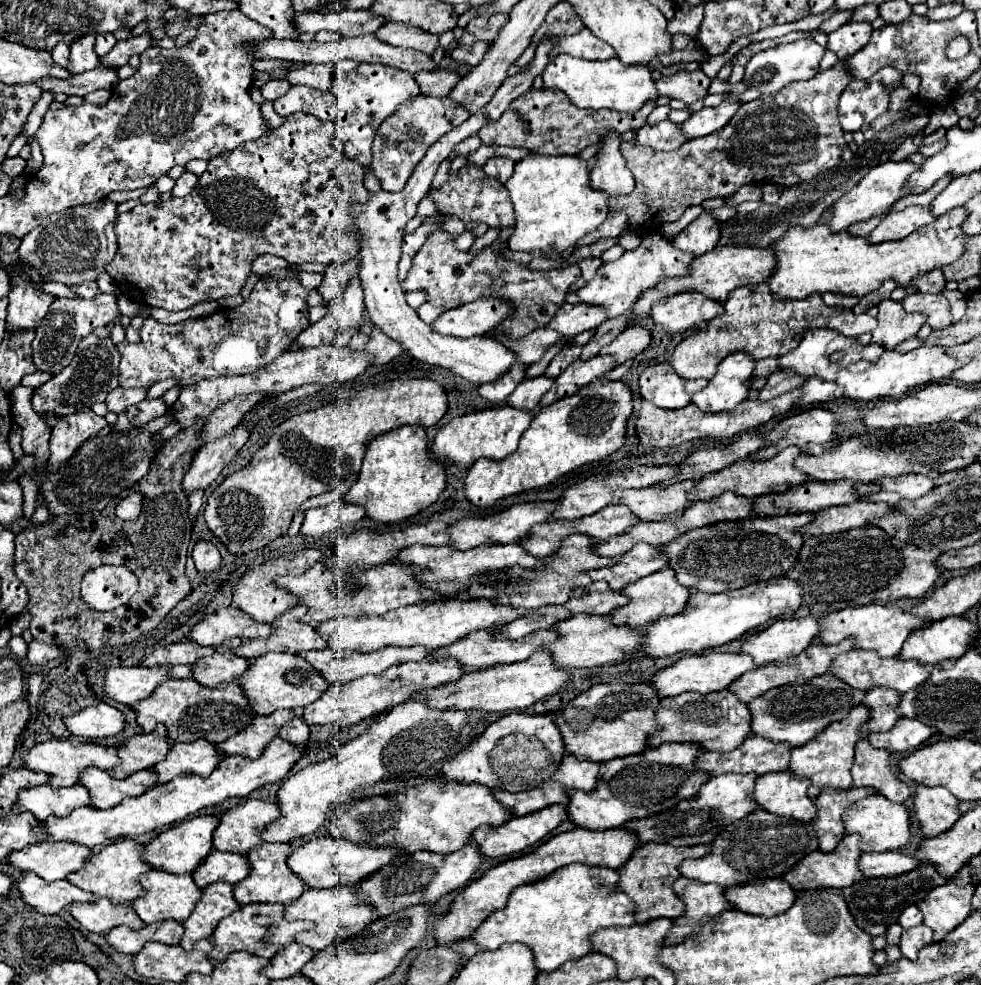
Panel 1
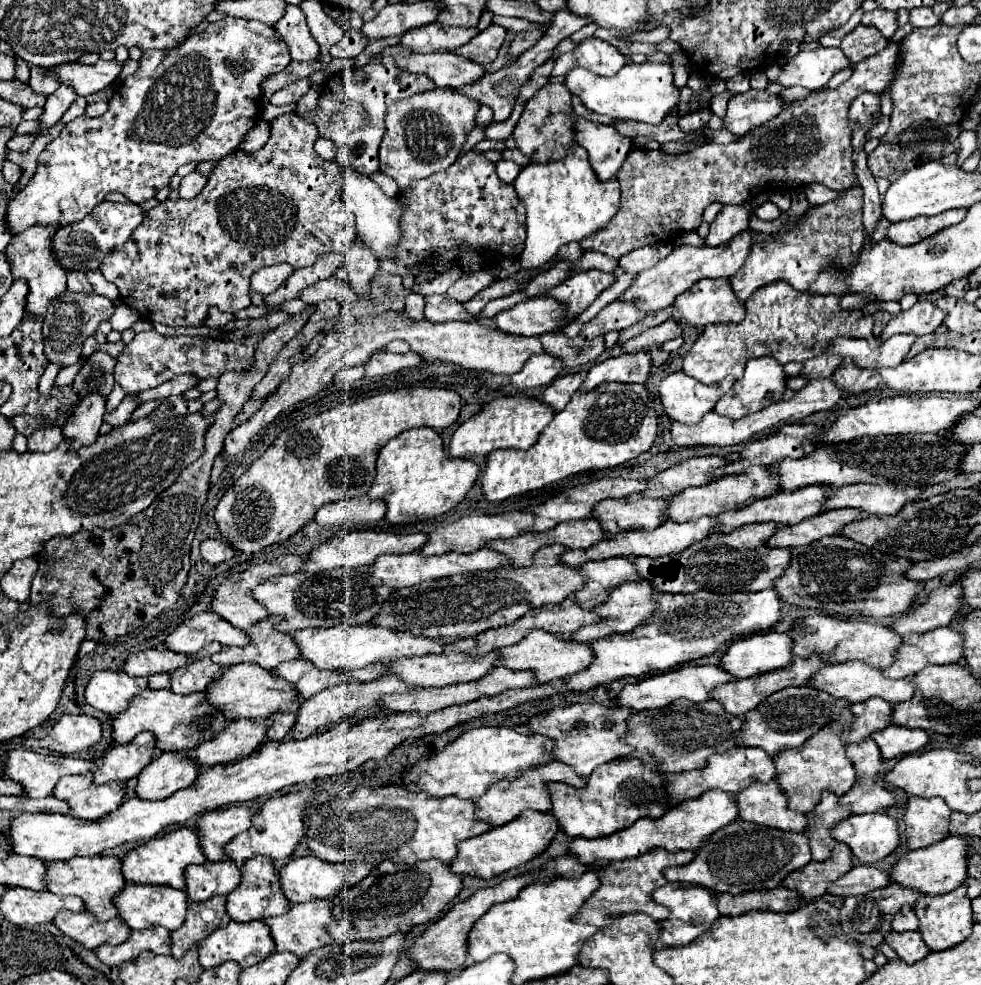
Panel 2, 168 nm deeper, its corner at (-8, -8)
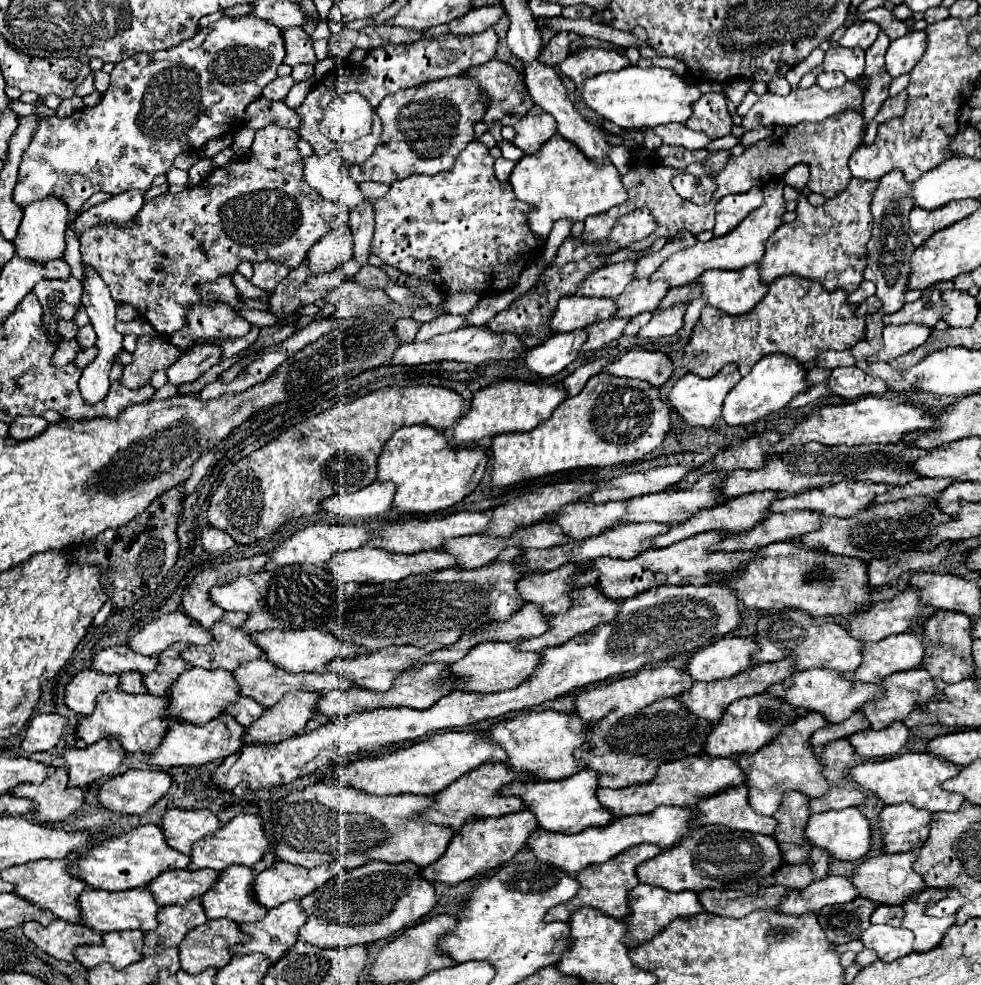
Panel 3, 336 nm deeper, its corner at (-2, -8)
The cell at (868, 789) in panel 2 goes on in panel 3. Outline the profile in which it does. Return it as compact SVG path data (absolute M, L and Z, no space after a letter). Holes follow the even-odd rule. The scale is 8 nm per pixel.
M834 740L834 744L822 746L818 756L822 760L822 774L826 776L830 788L822 798L810 800L810 810L826 812L862 804L864 796L848 776L856 760L856 750L846 740Z

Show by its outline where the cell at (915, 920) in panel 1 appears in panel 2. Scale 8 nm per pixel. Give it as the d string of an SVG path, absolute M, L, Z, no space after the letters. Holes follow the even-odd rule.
M902 906L902 910L892 920L892 930L906 932L906 930L918 930L916 912L912 912L912 906Z

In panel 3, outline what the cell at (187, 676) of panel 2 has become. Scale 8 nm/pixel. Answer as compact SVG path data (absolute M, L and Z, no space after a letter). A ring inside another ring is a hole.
M160 654L158 656L158 668L154 668L154 672L142 674L142 684L148 688L148 694L152 696L164 696L172 682L186 670L188 662L184 662L182 658L172 658L168 654Z

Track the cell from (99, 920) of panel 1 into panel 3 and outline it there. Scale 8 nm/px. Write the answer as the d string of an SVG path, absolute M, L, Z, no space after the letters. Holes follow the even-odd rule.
M52 920L48 926L40 926L38 922L26 922L22 926L22 934L32 944L36 944L40 952L66 962L74 962L74 948L82 944L102 944L98 932L82 924L70 924L64 920Z

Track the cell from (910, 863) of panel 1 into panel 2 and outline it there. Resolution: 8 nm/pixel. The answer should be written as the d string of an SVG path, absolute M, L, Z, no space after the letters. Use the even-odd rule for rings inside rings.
M856 866L846 876L836 880L826 892L836 896L858 896L868 894L876 888L884 888L892 884L892 876L886 870L880 870L876 866Z

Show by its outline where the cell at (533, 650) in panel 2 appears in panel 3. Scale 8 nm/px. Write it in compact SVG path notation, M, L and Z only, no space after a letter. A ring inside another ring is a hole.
M482 642L476 644L462 660L448 666L450 676L466 680L466 692L500 692L522 684L536 670L540 656L536 652L520 652L512 642Z

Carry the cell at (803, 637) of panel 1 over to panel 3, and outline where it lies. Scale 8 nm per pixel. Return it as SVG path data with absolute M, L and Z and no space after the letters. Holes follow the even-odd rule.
M726 636L692 654L682 670L698 682L732 678L752 664L756 650L758 646L750 638Z

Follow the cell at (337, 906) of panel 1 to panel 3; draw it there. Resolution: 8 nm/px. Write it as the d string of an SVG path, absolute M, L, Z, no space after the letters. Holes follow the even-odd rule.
M284 902L266 912L266 918L252 924L242 924L240 930L250 936L248 942L230 946L232 954L264 954L268 960L276 962L288 952L298 940L298 928L306 922L306 914L300 902Z

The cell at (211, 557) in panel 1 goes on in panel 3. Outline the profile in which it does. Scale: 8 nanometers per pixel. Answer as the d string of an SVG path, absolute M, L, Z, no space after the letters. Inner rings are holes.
M206 528L202 532L202 544L206 552L226 552L228 548L234 546L234 540L230 538L230 534L218 528Z

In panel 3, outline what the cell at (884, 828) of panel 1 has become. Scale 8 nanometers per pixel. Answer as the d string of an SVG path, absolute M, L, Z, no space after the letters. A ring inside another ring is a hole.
M846 808L846 810L830 810L830 812L812 814L804 828L804 836L806 840L810 840L812 846L826 850L830 858L854 862L854 860L864 858L864 854L868 852L872 830L870 830L868 820L862 816L858 808Z

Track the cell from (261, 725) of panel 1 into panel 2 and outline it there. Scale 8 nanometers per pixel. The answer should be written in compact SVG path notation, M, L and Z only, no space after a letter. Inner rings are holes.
M234 720L224 732L220 732L214 740L196 746L194 750L186 752L192 760L200 766L216 766L216 764L230 764L242 758L248 758L260 744L266 742L266 732L272 720Z

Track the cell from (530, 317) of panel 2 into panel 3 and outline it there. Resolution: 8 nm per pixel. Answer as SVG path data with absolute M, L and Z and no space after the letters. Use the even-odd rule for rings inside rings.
M566 296L558 302L550 322L552 332L572 332L614 316L614 300L592 296Z

